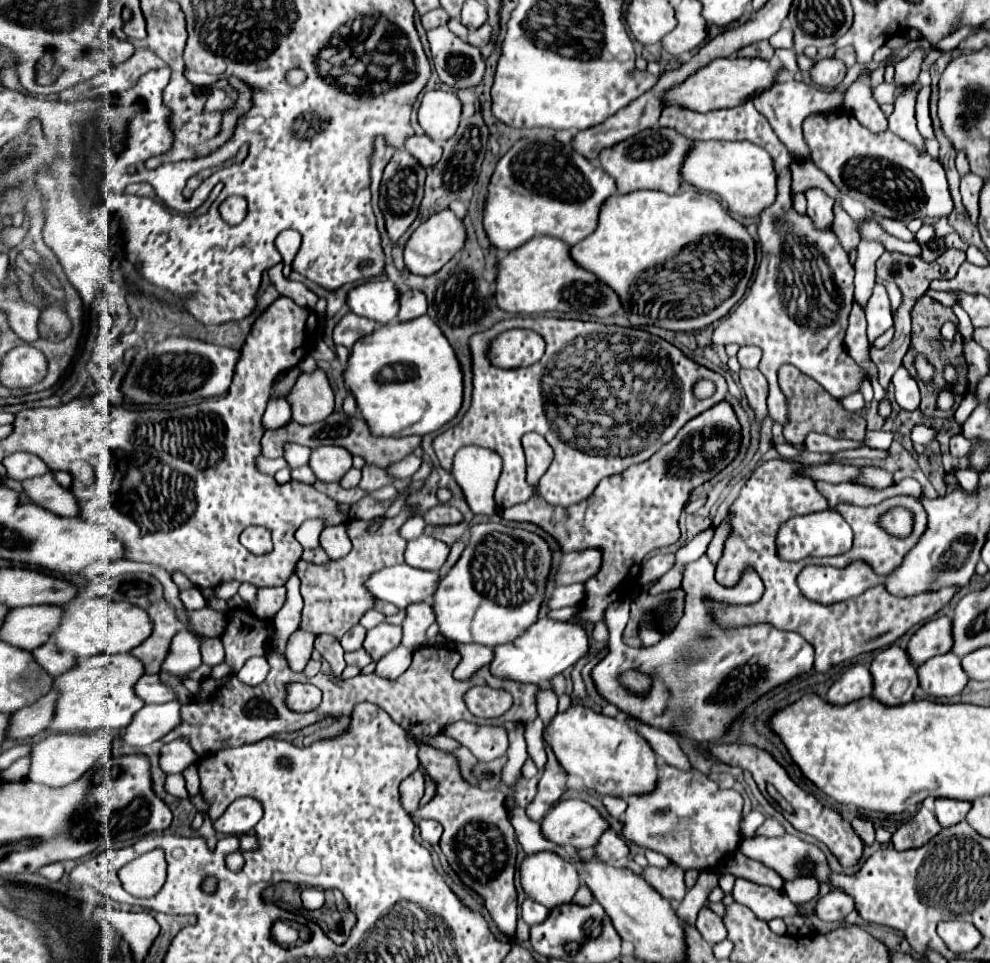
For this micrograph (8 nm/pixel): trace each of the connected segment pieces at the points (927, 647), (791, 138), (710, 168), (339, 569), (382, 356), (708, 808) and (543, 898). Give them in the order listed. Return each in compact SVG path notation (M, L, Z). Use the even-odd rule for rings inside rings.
M935 618L923 624L909 640L907 644L907 654L913 658L913 662L919 666L925 660L949 652L953 646L951 640L951 618Z
M775 82L773 86L769 86L769 90L759 92L753 98L755 108L769 120L773 132L779 136L779 140L787 146L787 150L795 156L807 156L809 148L803 140L801 134L801 124L807 116L811 116L813 112L823 112L829 108L835 108L839 104L843 104L843 96L837 94L833 88L819 88L813 84L803 84L803 82Z
M707 140L693 142L689 148L689 156L685 156L685 164L681 166L681 178L699 188L701 192L719 194L719 198L727 204L729 212L739 216L757 218L759 212L773 204L775 200L775 170L771 156L755 146L753 142L727 142L727 140Z
M407 506L399 516L387 518L379 516L373 520L349 520L347 532L353 542L353 550L341 558L341 560L331 560L323 566L311 564L311 562L297 562L295 574L301 580L301 596L303 596L303 612L301 612L301 624L299 630L313 632L315 636L319 634L331 634L335 638L341 638L349 628L353 628L359 618L373 608L373 596L363 588L363 582L377 570L385 566L395 566L403 562L403 552L407 546L407 540L401 538L399 528L415 516L415 506ZM373 524L379 524L379 530L369 532Z
M429 316L375 328L349 350L343 380L373 436L425 436L437 432L461 408L463 374L443 332Z
M661 766L657 788L645 796L627 798L629 808L623 822L623 838L659 852L681 870L717 868L741 842L739 824L743 820L743 798L737 790L721 790L699 770L681 772L673 766Z
M551 850L525 856L519 874L527 898L549 910L571 902L579 888L577 868Z

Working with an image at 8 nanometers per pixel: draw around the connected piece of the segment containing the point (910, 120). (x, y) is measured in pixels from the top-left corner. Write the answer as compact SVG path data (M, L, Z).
M911 84L909 88L901 90L897 88L897 98L895 98L895 110L889 116L889 130L909 144L917 148L917 152L927 152L925 148L925 138L917 130L917 120L915 120L915 102L917 102L917 92L921 90L919 84Z

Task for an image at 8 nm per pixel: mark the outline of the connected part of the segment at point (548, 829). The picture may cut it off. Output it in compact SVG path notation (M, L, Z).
M563 800L541 820L541 834L565 848L591 848L609 828L601 814L583 800Z

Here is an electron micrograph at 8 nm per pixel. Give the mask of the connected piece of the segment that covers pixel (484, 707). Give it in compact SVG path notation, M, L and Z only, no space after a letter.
M473 686L465 692L465 706L477 718L499 718L513 706L513 698L505 690Z

